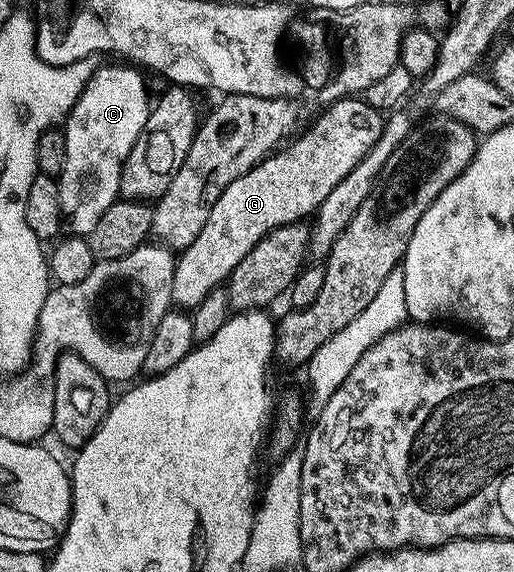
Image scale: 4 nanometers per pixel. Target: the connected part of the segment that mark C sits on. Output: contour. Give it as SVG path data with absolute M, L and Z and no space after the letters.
M130 65L122 66L126 67L99 66L64 120L68 158L56 180L61 222L74 237L92 233L100 217L104 217L104 212L119 198L118 186L125 159L140 137L152 108L152 97L150 99L142 80L143 72Z

